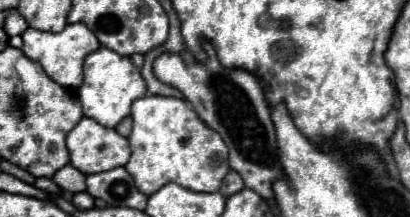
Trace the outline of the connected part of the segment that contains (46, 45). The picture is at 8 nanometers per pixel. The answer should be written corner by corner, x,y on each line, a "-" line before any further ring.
78,22
78,24
68,24
62,32
54,34
54,32
42,32
42,30
36,30
36,28
28,28
24,34
22,34
22,40
24,40
24,46
22,46
22,52
34,60
34,62
40,62
40,66
44,68
44,72
58,84
62,84
64,88
78,88
80,82
82,82
82,64
84,64
84,58
98,50
100,48
100,42
98,38
86,28
86,24

